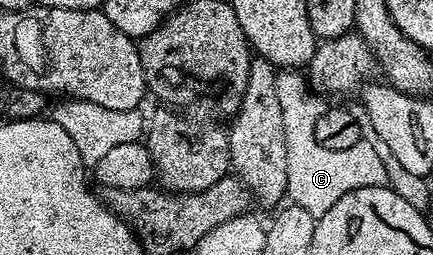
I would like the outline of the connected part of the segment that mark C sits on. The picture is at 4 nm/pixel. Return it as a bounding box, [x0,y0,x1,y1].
[277,71,389,214]

